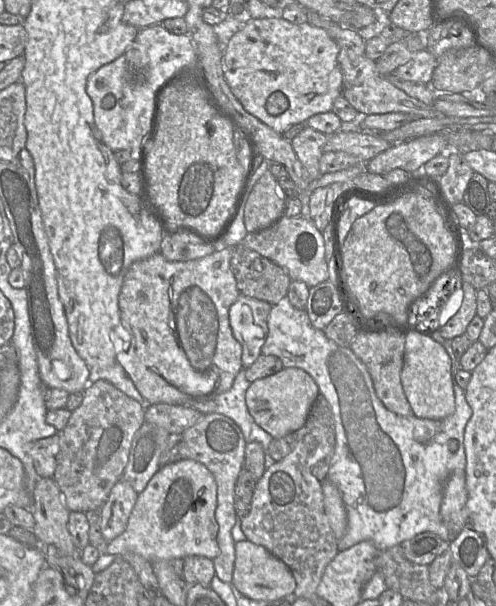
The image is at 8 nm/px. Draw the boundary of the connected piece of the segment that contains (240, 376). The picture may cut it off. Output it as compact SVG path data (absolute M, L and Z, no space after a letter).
M242 368L236 375L232 387L211 400L191 404L191 406L202 414L219 413L232 419L241 429L246 443L250 441L250 434L254 422L250 415L245 395L250 383L245 375L245 368Z

